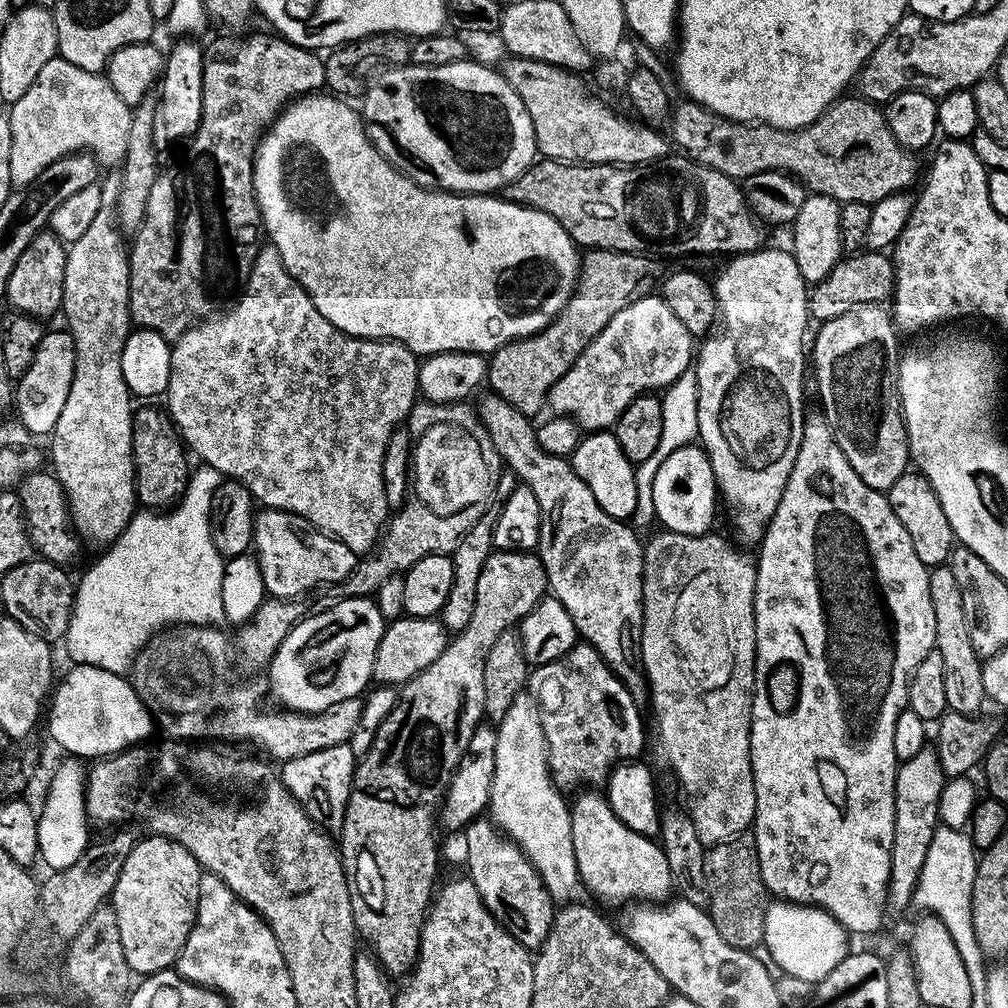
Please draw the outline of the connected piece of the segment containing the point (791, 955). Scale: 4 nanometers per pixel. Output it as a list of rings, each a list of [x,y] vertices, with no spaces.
[[[777,899],[769,903],[766,910],[766,930],[763,944],[770,950],[771,957],[782,966],[786,976],[805,979],[815,985],[850,951],[850,933],[830,913],[810,904],[797,904]]]

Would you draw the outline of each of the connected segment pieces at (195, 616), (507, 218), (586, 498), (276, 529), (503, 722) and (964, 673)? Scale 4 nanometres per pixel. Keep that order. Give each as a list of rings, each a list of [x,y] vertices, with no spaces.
[[[207,466],[193,471],[183,498],[167,510],[140,510],[107,549],[108,552],[75,585],[76,601],[66,637],[68,656],[73,665],[89,664],[102,670],[124,674],[131,669],[136,655],[148,639],[177,624],[216,626],[224,620],[222,610],[222,574],[226,563],[212,537],[212,495],[222,477]]]
[[[309,94],[307,96],[297,96],[291,104],[287,105],[277,115],[276,119],[268,125],[263,136],[260,137],[260,145],[256,147],[256,160],[252,164],[252,177],[254,178],[254,194],[260,207],[260,219],[262,221],[263,231],[270,239],[271,247],[278,250],[286,270],[295,278],[310,294],[314,306],[318,306],[318,314],[326,318],[338,330],[342,330],[347,336],[359,336],[361,340],[397,340],[400,344],[405,344],[411,352],[419,354],[421,357],[433,356],[436,352],[478,352],[481,354],[491,354],[504,344],[509,344],[512,340],[523,340],[526,336],[532,336],[536,332],[542,331],[553,318],[559,314],[568,304],[568,299],[572,297],[572,291],[576,289],[576,280],[580,277],[581,253],[578,251],[578,245],[568,237],[566,230],[550,218],[550,214],[542,214],[540,208],[523,208],[521,204],[511,204],[509,200],[501,198],[496,194],[457,194],[455,192],[441,192],[431,188],[423,188],[420,184],[414,183],[411,178],[404,176],[401,172],[389,164],[387,158],[375,146],[364,130],[364,122],[359,111],[351,108],[347,99],[341,98],[335,94]]]
[[[485,394],[480,400],[479,423],[484,425],[487,439],[494,446],[497,456],[517,476],[523,487],[534,490],[540,507],[540,542],[538,555],[545,566],[548,578],[547,591],[562,606],[566,606],[570,618],[574,618],[579,639],[594,646],[606,662],[606,666],[628,687],[633,696],[645,695],[646,681],[640,665],[640,643],[642,642],[642,622],[644,621],[644,544],[636,537],[631,523],[614,518],[598,506],[590,486],[578,478],[571,463],[563,456],[551,456],[538,446],[536,428],[526,414],[514,410],[506,398]]]
[[[277,508],[256,512],[256,529],[252,538],[265,593],[277,600],[296,600],[303,592],[319,584],[339,584],[350,574],[350,570],[354,570],[358,559],[357,553],[351,552],[343,542],[319,528],[311,527],[306,517]]]
[[[514,703],[495,725],[494,779],[488,814],[527,854],[539,872],[553,903],[569,903],[580,888],[574,856],[571,807],[563,791],[553,783],[548,764],[546,734],[542,734],[540,710],[535,703]]]
[[[936,566],[929,571],[930,602],[934,602],[934,638],[938,654],[942,654],[942,667],[946,673],[946,702],[948,711],[957,712],[962,716],[976,716],[979,708],[986,704],[984,687],[982,686],[982,659],[974,652],[970,642],[969,632],[965,623],[965,613],[962,610],[961,591],[958,590],[957,579],[948,566]]]

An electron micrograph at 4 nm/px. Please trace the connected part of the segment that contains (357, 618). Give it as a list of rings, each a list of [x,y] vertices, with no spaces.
[[[367,596],[340,598],[335,602],[333,608],[316,612],[313,616],[305,615],[299,620],[290,634],[286,634],[282,646],[278,646],[272,663],[267,665],[267,687],[270,692],[272,687],[277,705],[294,712],[321,712],[326,710],[326,706],[334,706],[334,702],[360,696],[373,683],[374,654],[378,654],[378,642],[382,642],[384,637],[385,618],[375,599]]]

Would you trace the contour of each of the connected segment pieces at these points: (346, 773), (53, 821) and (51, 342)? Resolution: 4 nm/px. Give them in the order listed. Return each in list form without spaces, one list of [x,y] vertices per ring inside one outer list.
[[[351,743],[330,746],[314,754],[302,754],[302,758],[283,761],[279,765],[280,780],[290,794],[306,810],[311,820],[323,826],[329,833],[339,833],[344,825],[346,806],[352,789],[352,775],[356,773],[358,757],[352,753]]]
[[[67,757],[66,761],[55,770],[48,784],[48,796],[37,817],[38,856],[41,863],[44,862],[51,871],[60,871],[72,866],[89,846],[90,837],[87,828],[90,828],[90,821],[85,802],[86,792],[85,765],[75,757]]]
[[[49,331],[44,335],[34,354],[34,362],[28,367],[28,373],[19,377],[14,388],[15,415],[24,425],[24,429],[31,432],[33,437],[47,437],[58,422],[58,414],[62,414],[62,406],[66,406],[66,394],[72,381],[75,365],[74,342],[67,331]]]

